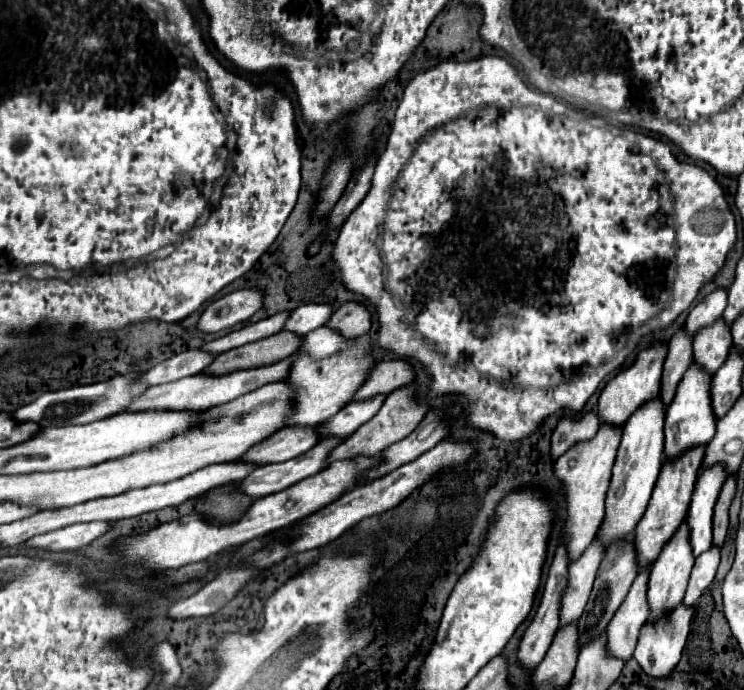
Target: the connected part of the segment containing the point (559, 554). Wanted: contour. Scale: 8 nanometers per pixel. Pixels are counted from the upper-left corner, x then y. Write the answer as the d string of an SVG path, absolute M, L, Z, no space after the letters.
M561 544L555 552L555 558L553 558L553 564L551 564L551 570L549 570L549 578L545 582L545 590L543 590L543 598L541 598L541 604L539 604L539 610L531 622L531 626L525 630L523 638L521 638L521 644L519 644L519 660L523 666L527 668L535 668L539 666L539 662L543 660L557 628L559 628L559 620L561 620L561 596L567 588L567 576L569 576L569 556L567 556L567 546Z

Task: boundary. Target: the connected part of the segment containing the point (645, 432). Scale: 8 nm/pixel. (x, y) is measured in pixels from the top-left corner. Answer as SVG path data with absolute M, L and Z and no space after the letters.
M657 394L657 398L651 398L645 404L641 404L637 412L623 426L623 438L621 438L617 460L613 466L613 478L611 478L611 486L609 486L607 502L605 502L605 518L597 532L603 546L615 540L629 538L645 512L645 506L651 498L651 492L653 492L653 486L655 486L655 480L659 476L663 456L665 456L663 454L665 410L667 410L665 402L661 394Z

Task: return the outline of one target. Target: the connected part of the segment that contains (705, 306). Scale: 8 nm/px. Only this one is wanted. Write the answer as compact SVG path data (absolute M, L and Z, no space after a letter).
M717 288L713 290L711 294L707 294L687 316L687 332L691 336L695 336L695 332L701 328L701 326L707 326L711 324L715 318L719 318L723 314L727 306L727 290L725 288Z

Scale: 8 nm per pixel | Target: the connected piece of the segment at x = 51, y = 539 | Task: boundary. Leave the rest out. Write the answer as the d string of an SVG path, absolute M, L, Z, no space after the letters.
M79 522L31 538L29 542L25 542L25 546L37 546L47 550L77 550L107 534L111 526L113 522Z

